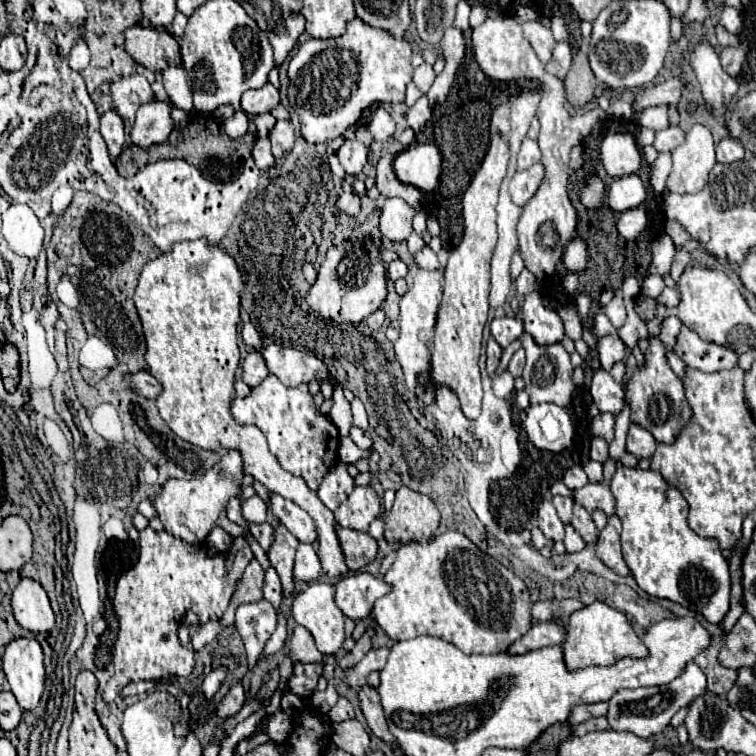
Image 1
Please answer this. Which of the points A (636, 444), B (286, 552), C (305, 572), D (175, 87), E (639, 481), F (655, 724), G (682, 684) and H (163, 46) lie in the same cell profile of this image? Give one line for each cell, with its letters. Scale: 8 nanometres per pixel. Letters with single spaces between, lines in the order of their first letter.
A
B
C
D
E
F G
H

